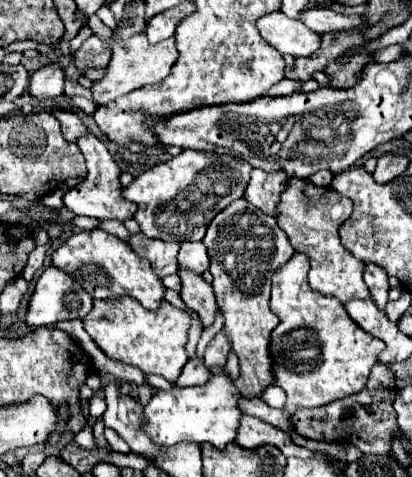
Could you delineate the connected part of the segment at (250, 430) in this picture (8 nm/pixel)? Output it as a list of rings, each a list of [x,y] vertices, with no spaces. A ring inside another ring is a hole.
[[[242,414],[236,444],[242,448],[260,448],[260,446],[270,444],[270,446],[280,448],[286,458],[290,458],[290,456],[310,458],[312,456],[312,452],[308,448],[296,446],[286,432],[282,432],[282,430],[274,428],[272,424],[266,424],[254,416],[248,416],[248,414]]]

